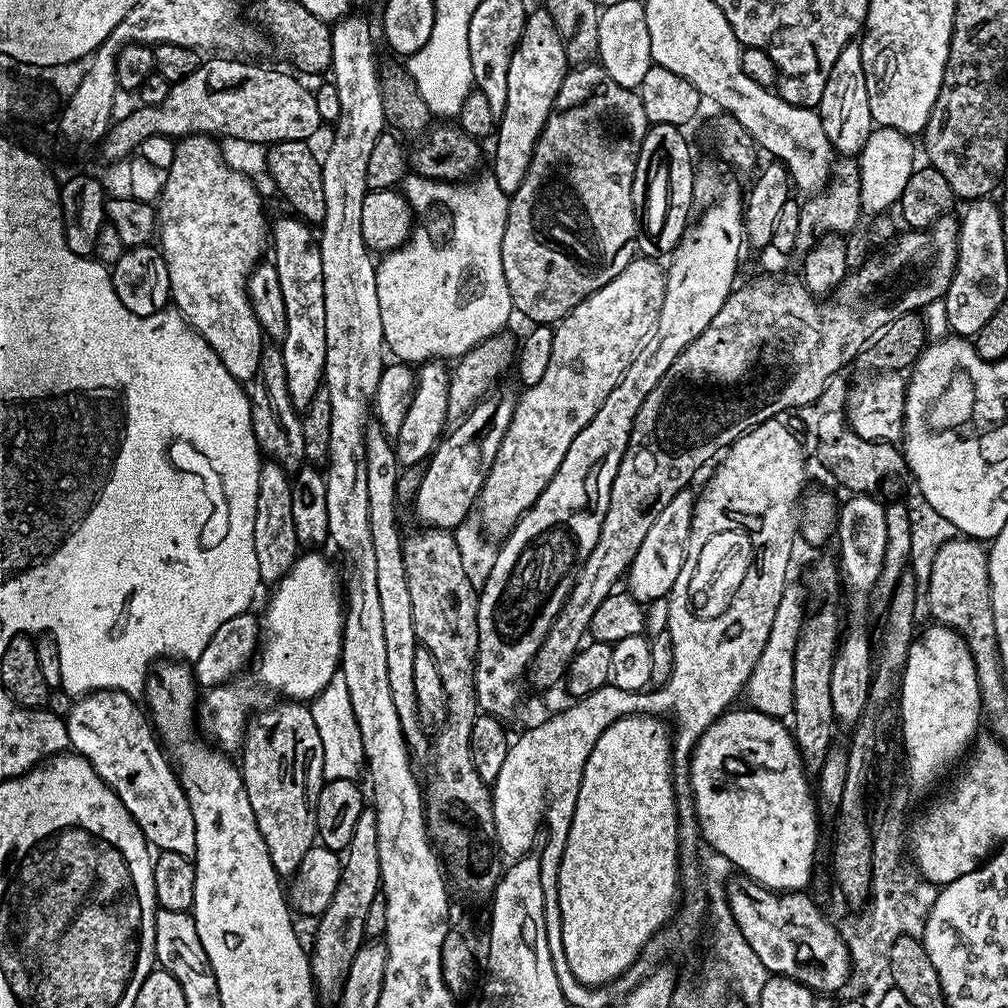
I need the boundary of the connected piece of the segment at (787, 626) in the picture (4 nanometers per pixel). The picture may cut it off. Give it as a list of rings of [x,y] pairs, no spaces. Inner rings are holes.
[[[789,586],[784,589],[782,602],[778,602],[778,610],[774,614],[772,633],[746,685],[747,703],[767,716],[788,718],[792,715],[794,650],[806,615],[806,596],[803,591],[801,592],[795,586]]]

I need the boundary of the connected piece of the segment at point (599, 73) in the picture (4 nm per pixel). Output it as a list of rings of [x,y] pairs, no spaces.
[[[589,62],[583,66],[573,67],[565,76],[562,86],[554,98],[552,113],[546,118],[546,126],[536,139],[534,154],[530,158],[530,166],[526,170],[526,178],[522,178],[522,186],[518,186],[518,190],[511,193],[508,201],[506,230],[502,234],[502,274],[506,278],[506,286],[510,286],[513,309],[519,315],[521,312],[526,319],[532,320],[528,322],[533,325],[555,325],[563,320],[566,314],[570,314],[570,310],[574,310],[574,306],[578,306],[586,298],[590,298],[590,294],[602,290],[602,286],[606,286],[606,282],[618,278],[618,274],[622,274],[622,270],[626,270],[626,266],[631,260],[637,259],[636,215],[634,214],[632,187],[636,166],[641,159],[644,139],[649,127],[646,110],[642,110],[639,91],[618,85],[599,63]]]

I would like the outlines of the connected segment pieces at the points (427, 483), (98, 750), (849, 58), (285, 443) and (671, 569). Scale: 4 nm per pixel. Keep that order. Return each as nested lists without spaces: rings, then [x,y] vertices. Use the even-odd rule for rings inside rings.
[[[493,391],[479,401],[463,420],[437,443],[423,467],[418,494],[412,501],[418,521],[423,527],[453,531],[477,503],[485,476],[493,465],[498,447],[516,408],[515,395]]]
[[[90,692],[73,704],[66,712],[71,751],[86,758],[98,778],[118,794],[153,849],[195,857],[196,827],[190,802],[145,709],[124,692]]]
[[[853,42],[838,54],[834,66],[830,66],[830,78],[826,78],[826,90],[818,105],[822,118],[822,130],[830,138],[833,149],[841,157],[852,158],[866,146],[874,125],[870,114],[870,98],[866,94],[866,70],[862,70],[862,50],[859,43]]]
[[[266,348],[259,358],[259,368],[250,384],[249,400],[251,402],[251,426],[252,432],[255,434],[257,447],[267,456],[273,463],[280,464],[285,471],[294,472],[298,468],[303,467],[305,463],[305,442],[302,435],[302,416],[296,409],[291,396],[287,390],[287,374],[285,363],[282,361],[282,354],[278,348]]]
[[[691,487],[683,488],[670,503],[658,514],[654,526],[642,538],[642,546],[638,546],[638,554],[634,554],[634,562],[626,573],[626,592],[640,604],[647,606],[654,599],[667,597],[674,582],[678,582],[678,574],[684,565],[684,559],[690,554],[688,539],[692,533],[692,515],[698,496]]]

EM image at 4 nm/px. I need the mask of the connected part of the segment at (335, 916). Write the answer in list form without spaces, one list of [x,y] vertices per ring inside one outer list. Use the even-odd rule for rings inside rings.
[[[366,810],[358,814],[358,822],[354,825],[354,838],[350,838],[346,851],[342,856],[340,881],[330,900],[330,906],[315,921],[316,941],[310,944],[312,961],[312,983],[314,991],[321,1001],[339,1001],[346,974],[350,974],[350,962],[354,962],[354,954],[366,943],[366,914],[380,891],[380,859],[378,858],[378,822],[376,813]]]

